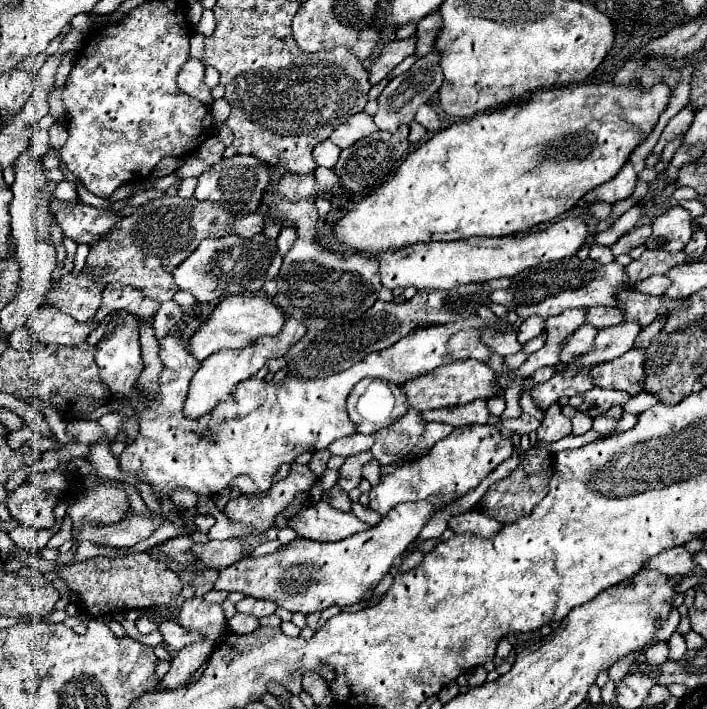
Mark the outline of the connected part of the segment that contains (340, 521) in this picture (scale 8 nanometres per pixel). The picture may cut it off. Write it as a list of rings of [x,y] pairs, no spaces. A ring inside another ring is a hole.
[[[318,502],[316,506],[308,506],[306,510],[290,518],[288,526],[296,530],[300,538],[320,540],[320,542],[342,540],[370,528],[368,524],[362,524],[360,520],[356,520],[354,514],[340,512],[332,508],[328,502]]]

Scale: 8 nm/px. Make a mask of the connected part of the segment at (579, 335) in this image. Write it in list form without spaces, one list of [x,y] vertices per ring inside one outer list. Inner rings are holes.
[[[580,326],[566,342],[564,342],[564,348],[562,348],[562,354],[560,354],[560,360],[570,364],[574,358],[580,358],[584,354],[588,354],[592,348],[594,348],[594,338],[596,338],[598,330],[594,326]]]

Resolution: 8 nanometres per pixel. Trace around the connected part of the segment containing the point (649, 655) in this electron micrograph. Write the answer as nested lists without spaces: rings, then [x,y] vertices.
[[[662,640],[662,642],[656,642],[654,646],[650,646],[648,650],[646,650],[646,660],[650,662],[650,666],[654,666],[654,668],[658,668],[660,664],[664,664],[664,660],[668,658],[668,644]]]

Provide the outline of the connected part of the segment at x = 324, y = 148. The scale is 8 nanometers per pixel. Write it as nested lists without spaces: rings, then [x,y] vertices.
[[[322,140],[322,142],[316,144],[316,148],[312,152],[312,158],[318,166],[334,168],[334,164],[338,160],[338,154],[340,154],[340,148],[336,144],[332,144],[330,140]]]

